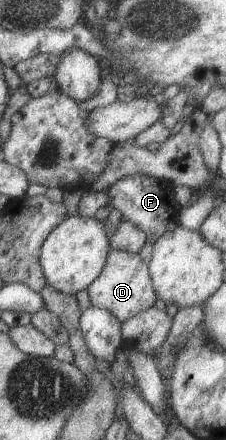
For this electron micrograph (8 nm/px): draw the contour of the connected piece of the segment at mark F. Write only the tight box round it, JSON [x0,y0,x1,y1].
[107,174,180,237]

